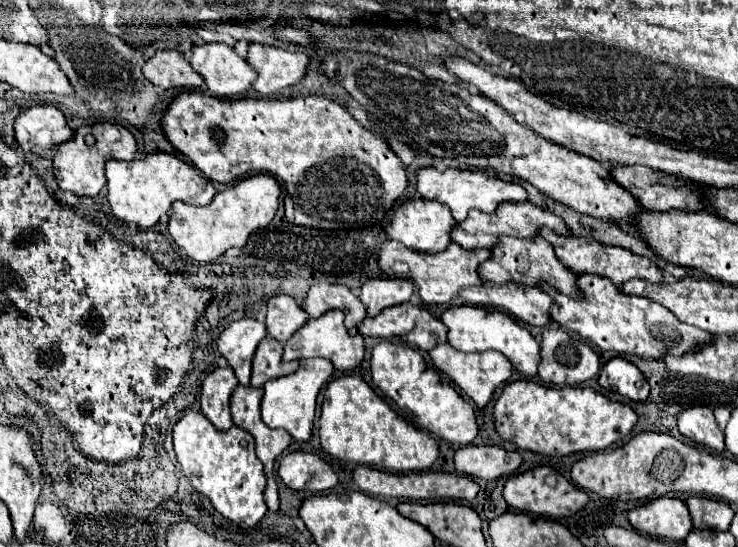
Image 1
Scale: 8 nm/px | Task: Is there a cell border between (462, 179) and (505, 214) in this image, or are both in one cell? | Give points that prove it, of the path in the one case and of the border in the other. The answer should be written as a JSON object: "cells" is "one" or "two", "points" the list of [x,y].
{"cells":"two","points":[[458,223],[464,222],[467,219],[468,213],[473,210],[493,213],[503,202],[515,204],[528,202]]}

